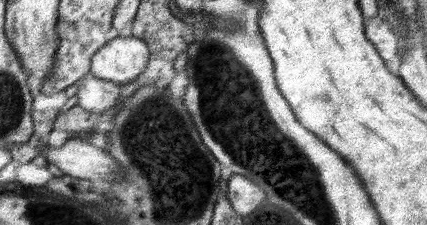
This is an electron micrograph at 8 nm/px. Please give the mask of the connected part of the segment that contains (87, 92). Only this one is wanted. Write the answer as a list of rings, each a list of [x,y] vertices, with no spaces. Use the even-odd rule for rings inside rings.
[[[87,74],[78,80],[77,105],[84,110],[102,114],[119,103],[119,84]]]

